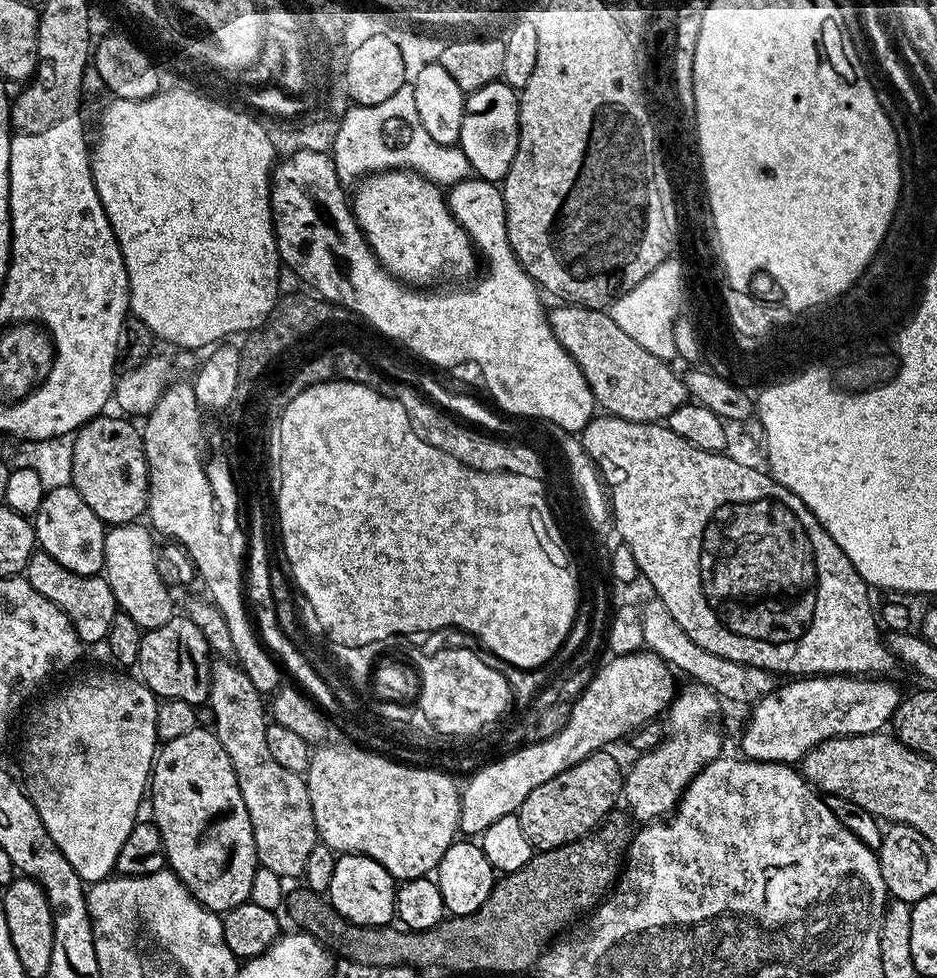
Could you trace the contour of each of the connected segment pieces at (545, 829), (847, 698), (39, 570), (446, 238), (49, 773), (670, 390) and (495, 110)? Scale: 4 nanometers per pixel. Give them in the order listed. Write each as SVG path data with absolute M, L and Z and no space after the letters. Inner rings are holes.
M611 751L590 754L582 758L582 762L570 766L570 770L562 770L562 774L550 778L550 782L542 782L542 786L530 790L518 815L533 849L557 848L587 836L621 803L625 773L622 768L620 772L619 762L608 752Z
M825 674L822 676L805 676L803 678L792 678L787 682L781 683L766 698L762 698L758 703L751 705L748 716L748 725L744 728L744 733L740 736L740 748L745 757L749 760L771 760L773 764L795 765L803 761L804 756L812 748L817 748L823 740L832 740L835 736L857 736L858 734L870 734L871 732L881 731L891 721L894 710L901 702L902 692L899 692L888 678L865 678L862 676L849 676L847 674Z
M37 550L32 553L22 576L30 582L30 586L34 586L34 590L38 590L38 594L42 594L42 598L50 598L50 602L54 602L54 606L58 606L58 610L66 614L78 634L81 645L96 644L99 640L100 643L107 641L110 622L114 622L114 614L118 609L114 590L110 590L103 575L74 574L74 570L66 570L62 562L54 562L50 554Z
M384 171L364 176L355 185L354 192L356 197L353 195L350 203L356 225L389 276L409 286L432 286L435 280L464 280L475 270L478 253L474 241L448 207L441 185L414 171Z
M123 671L100 672L97 676L88 676L85 680L76 680L73 684L68 684L48 705L44 708L44 713L36 720L36 725L28 732L28 737L24 740L24 780L22 776L22 787L28 794L32 805L38 810L42 818L42 826L50 834L50 838L62 850L66 862L74 866L74 870L80 875L81 880L89 885L97 884L99 880L107 880L113 875L118 850L122 850L122 842L130 834L130 830L138 823L136 816L140 812L140 803L145 803L146 789L150 784L152 766L158 751L158 739L155 732L155 718L158 707L158 697L141 682L135 675L125 674Z
M567 302L559 306L548 312L548 325L570 358L574 358L578 370L582 370L592 397L607 415L639 424L664 422L689 399L683 379L675 376L665 361L638 346L607 311Z
M503 79L482 86L482 90L467 93L462 118L462 134L458 147L469 159L472 172L479 179L503 181L514 162L520 141L520 101L517 89L505 84Z

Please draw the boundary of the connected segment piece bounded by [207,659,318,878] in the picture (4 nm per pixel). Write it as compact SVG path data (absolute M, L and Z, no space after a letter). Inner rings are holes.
M217 659L212 664L212 688L208 692L207 703L212 704L212 716L216 719L214 731L218 742L222 742L222 750L230 758L230 766L234 766L234 774L238 778L238 786L242 790L242 802L246 802L246 814L250 814L250 826L254 830L256 843L256 859L259 867L274 870L281 878L288 876L303 877L306 860L310 858L310 850L318 842L314 810L310 806L307 779L294 770L286 770L270 754L266 746L266 730L269 721L266 719L266 704L262 701L262 693L246 678L240 665L230 661Z

